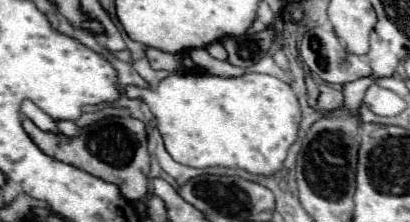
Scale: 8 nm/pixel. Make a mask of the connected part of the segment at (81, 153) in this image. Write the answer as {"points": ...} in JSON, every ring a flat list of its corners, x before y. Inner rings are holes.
{"points":[[109,117,91,127,85,127,81,135,75,139,41,131,31,119,23,119,23,129,45,155,69,163,77,169,83,169,89,175,99,177,107,183,117,185,127,201,139,201,147,195,149,179,145,173,149,173,149,153,147,153,147,133,141,121,133,117]]}

